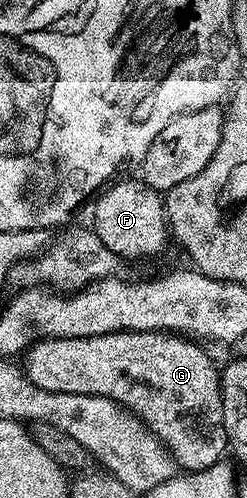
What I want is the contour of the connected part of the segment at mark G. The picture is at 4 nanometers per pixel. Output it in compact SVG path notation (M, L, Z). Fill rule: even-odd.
M112 331L86 339L40 338L28 348L23 370L39 389L115 400L144 421L186 473L215 465L227 451L221 372L200 346L204 347L192 338L163 331Z

